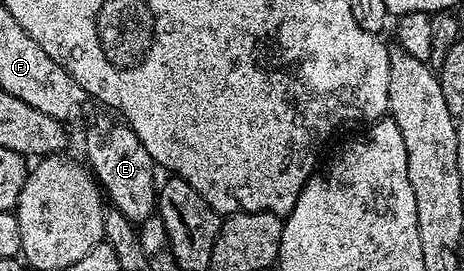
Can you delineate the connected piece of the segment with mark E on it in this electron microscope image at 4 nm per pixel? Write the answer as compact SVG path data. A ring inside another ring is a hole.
M127 124L105 126L97 134L97 151L87 159L101 188L119 213L133 224L140 224L154 213L157 205L158 183L153 183L153 158L143 148L139 136Z

